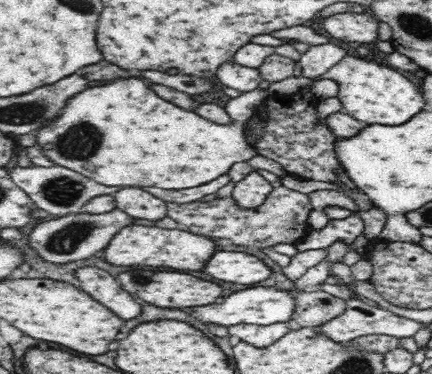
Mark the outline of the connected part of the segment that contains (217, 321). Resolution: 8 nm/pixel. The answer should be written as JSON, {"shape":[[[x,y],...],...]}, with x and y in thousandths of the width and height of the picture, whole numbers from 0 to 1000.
{"shape":[[[595,762],[535,783],[486,816],[426,824],[426,834],[454,848],[475,869],[495,866],[523,877],[551,866],[630,869],[632,864],[669,858],[676,848],[676,832],[681,832],[681,783]]]}

